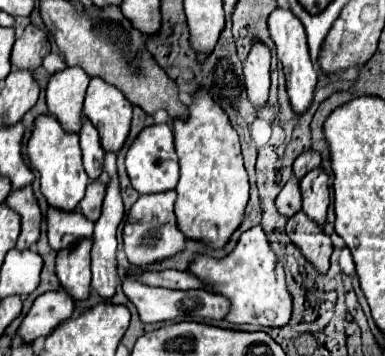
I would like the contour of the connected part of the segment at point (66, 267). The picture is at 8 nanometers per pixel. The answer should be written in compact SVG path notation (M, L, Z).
M80 242L72 250L64 250L56 258L56 276L66 294L74 300L86 300L90 296L90 246Z

